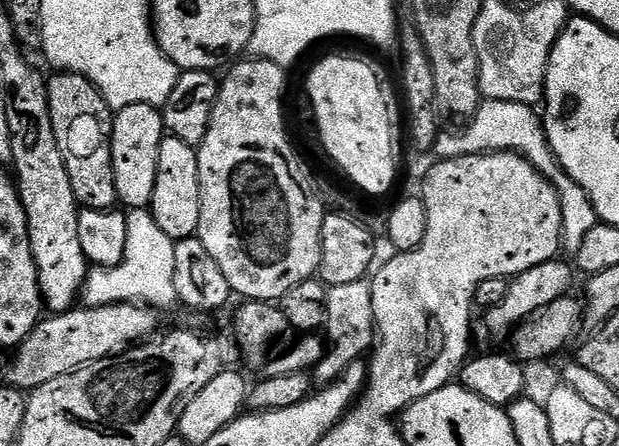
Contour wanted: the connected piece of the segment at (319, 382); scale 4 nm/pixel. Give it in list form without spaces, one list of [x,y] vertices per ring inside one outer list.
[[[365,277],[357,280],[356,283],[338,284],[329,288],[328,319],[325,332],[327,340],[330,339],[333,343],[330,342],[327,354],[312,370],[312,381],[317,388],[326,388],[335,384],[352,362],[365,358],[375,344],[376,327],[369,278]]]

